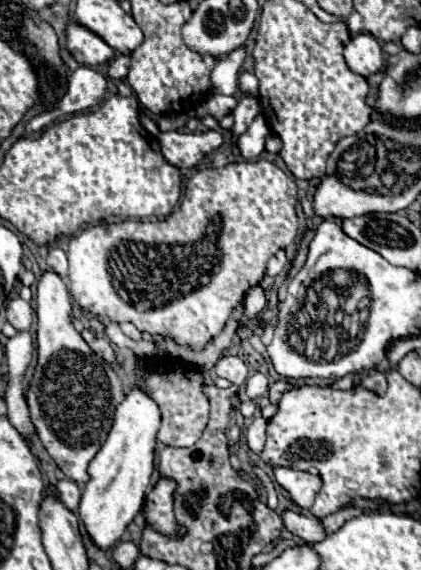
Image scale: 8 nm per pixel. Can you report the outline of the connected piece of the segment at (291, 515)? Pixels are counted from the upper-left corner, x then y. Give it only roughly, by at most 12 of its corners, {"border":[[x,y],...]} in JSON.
{"border":[[291,510],[283,512],[285,528],[309,544],[325,540],[321,520]]}

